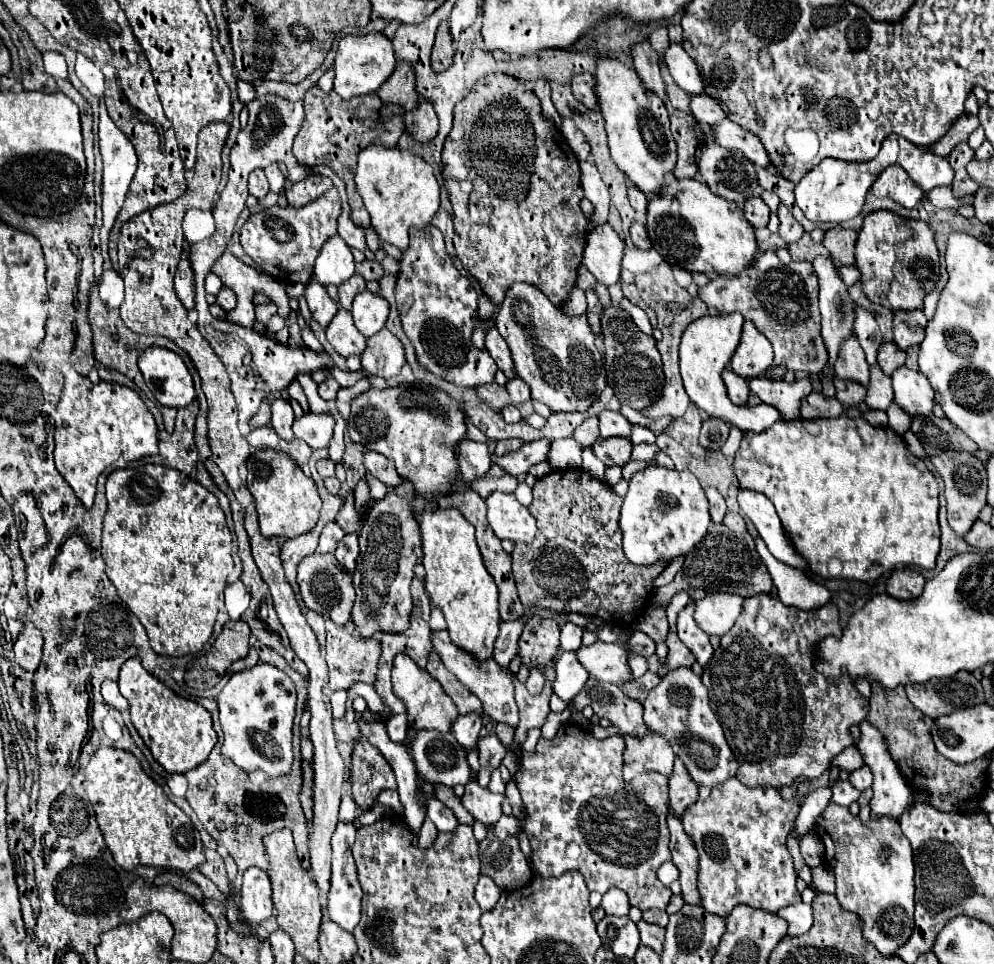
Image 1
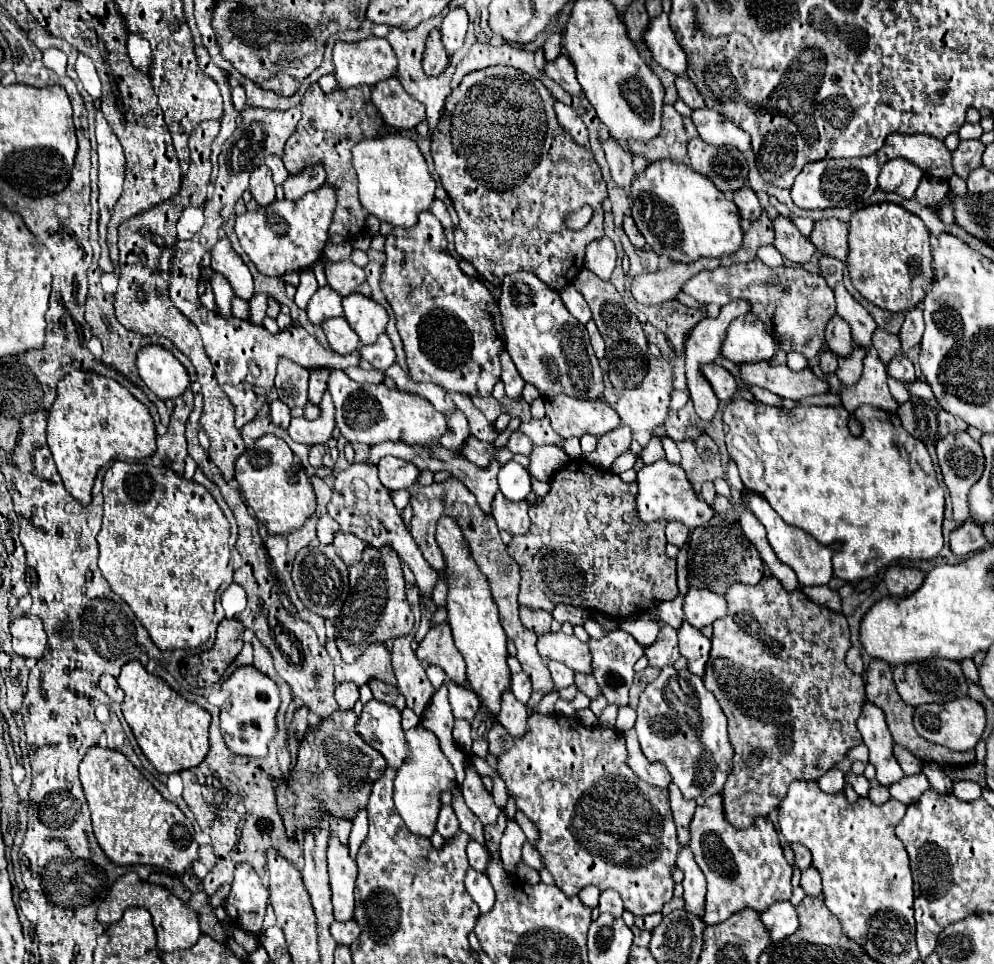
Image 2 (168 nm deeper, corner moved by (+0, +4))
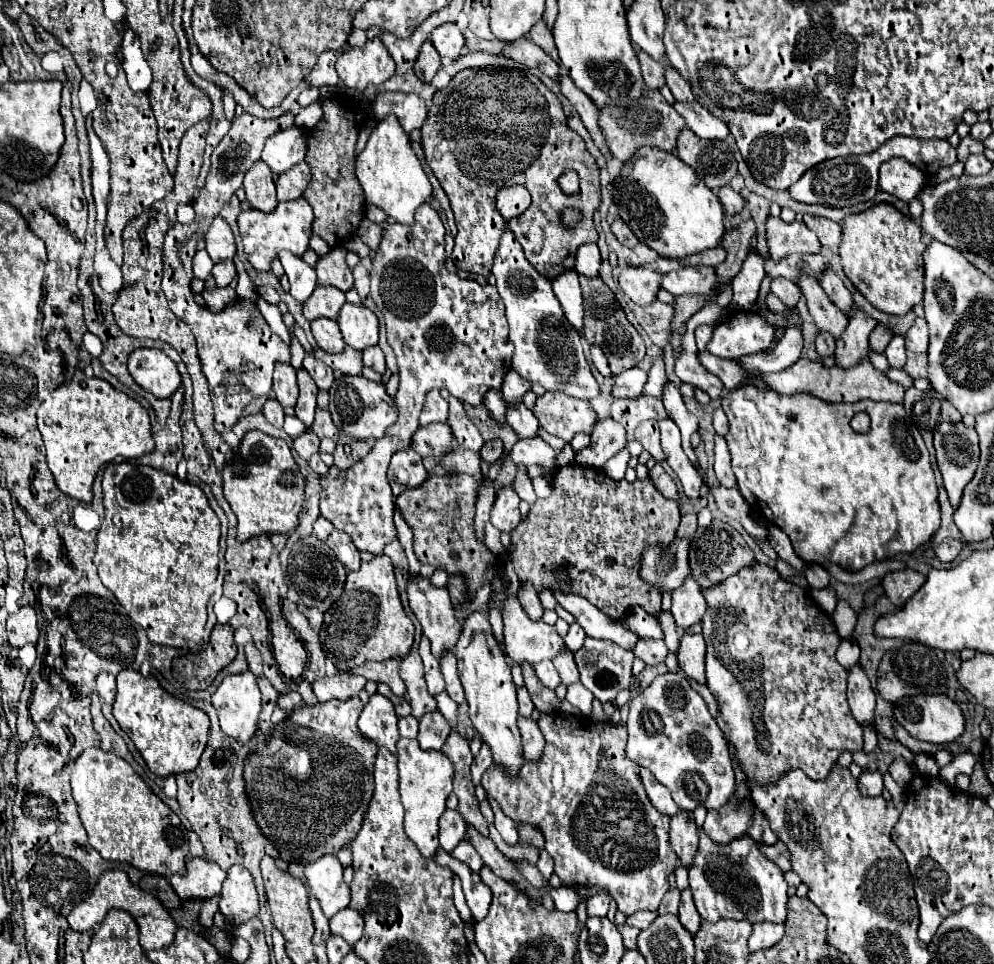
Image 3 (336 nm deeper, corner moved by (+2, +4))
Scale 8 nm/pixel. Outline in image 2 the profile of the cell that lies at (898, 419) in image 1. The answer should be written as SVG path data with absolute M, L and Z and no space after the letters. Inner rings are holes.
M890 379L888 385L890 385L890 393L892 393L892 397L898 401L898 405L902 405L904 401L910 399L910 391L908 391L908 387L906 387L904 383L900 383L900 381L896 383L894 379Z

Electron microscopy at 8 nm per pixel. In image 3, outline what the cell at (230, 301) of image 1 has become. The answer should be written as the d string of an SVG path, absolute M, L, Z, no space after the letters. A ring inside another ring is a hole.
M220 261L214 265L212 275L216 279L216 287L228 287L236 277L236 267L232 261Z

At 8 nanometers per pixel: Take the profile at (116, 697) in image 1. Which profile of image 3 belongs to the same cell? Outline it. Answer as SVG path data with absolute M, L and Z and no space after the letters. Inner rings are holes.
M100 673L96 677L96 687L98 687L98 693L100 693L102 701L112 705L114 703L114 693L116 693L116 677L112 673Z

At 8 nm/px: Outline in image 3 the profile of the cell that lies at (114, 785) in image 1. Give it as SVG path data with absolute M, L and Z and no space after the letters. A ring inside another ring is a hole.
M102 749L82 751L72 765L70 785L80 821L88 833L88 843L102 859L126 861L140 871L162 877L184 873L188 831L178 815L146 787L122 757Z

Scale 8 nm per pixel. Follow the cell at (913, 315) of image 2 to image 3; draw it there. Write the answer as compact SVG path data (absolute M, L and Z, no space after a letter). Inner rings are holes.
M918 317L910 331L906 333L906 349L912 353L926 353L928 345L928 325L924 317Z

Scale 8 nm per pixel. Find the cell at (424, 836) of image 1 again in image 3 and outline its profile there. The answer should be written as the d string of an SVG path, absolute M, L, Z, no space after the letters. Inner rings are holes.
M440 851L438 857L434 857L434 861L438 865L450 867L460 877L462 891L464 891L464 897L466 897L466 905L470 907L472 919L474 921L482 921L488 915L488 907L490 907L490 901L492 901L490 887L482 883L482 879L480 879L478 873L466 869L466 865L462 865L456 859L452 859L446 851Z

